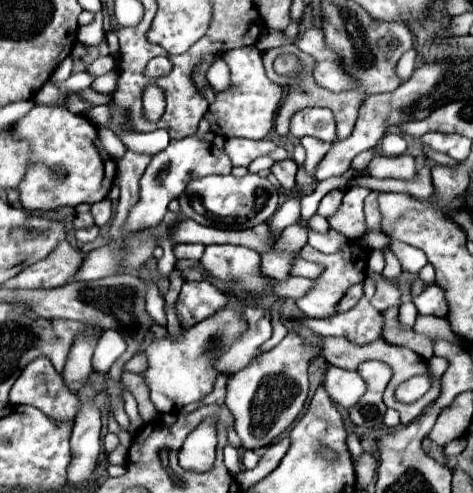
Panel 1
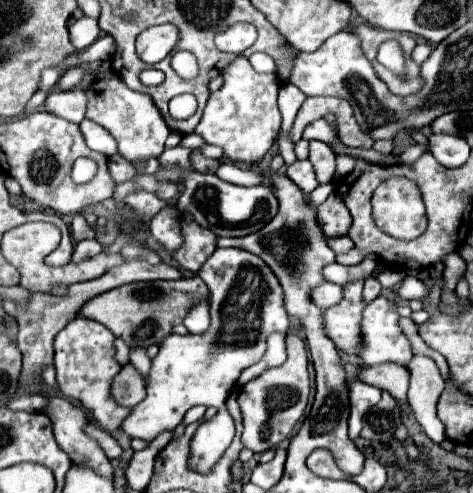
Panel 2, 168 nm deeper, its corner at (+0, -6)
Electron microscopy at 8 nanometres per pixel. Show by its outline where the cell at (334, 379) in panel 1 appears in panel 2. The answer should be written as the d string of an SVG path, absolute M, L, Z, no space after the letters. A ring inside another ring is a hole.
M359 380L351 382L351 384L349 384L349 390L351 390L349 438L355 440L355 438L359 438L359 432L361 432L363 414L381 400L381 390L375 388L375 386L369 386L369 384L365 384L365 382L359 382Z

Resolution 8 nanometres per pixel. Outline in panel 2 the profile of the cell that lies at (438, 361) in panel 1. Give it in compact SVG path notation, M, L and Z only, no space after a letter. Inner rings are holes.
M419 355L413 356L407 368L410 374L407 402L425 434L435 444L441 444L447 438L445 426L435 414L437 400L445 388L441 372L432 359Z

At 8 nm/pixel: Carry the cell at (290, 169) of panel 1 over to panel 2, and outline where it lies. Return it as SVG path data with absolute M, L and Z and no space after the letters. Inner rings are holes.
M297 160L295 164L291 164L291 166L287 168L287 176L289 176L305 194L313 192L313 190L319 186L319 182L317 182L317 178L315 178L313 164L311 164L309 160Z

